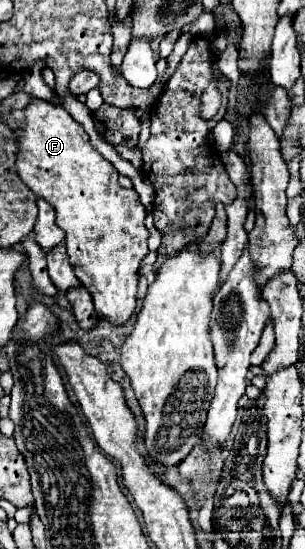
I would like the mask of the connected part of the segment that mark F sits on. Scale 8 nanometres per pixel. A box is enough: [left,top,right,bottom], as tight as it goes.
[17,100,149,324]

